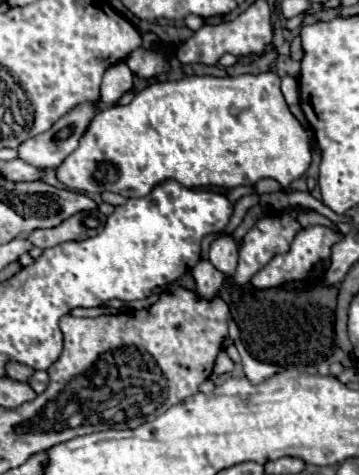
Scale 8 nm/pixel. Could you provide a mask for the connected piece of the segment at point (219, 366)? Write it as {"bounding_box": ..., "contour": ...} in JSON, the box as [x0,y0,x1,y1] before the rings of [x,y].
{"bounding_box":[214,338,234,374],"contour":[[[226,338],[224,344],[222,344],[222,352],[218,354],[218,358],[216,358],[216,366],[214,366],[214,372],[216,372],[216,374],[226,374],[226,372],[230,372],[230,370],[234,368],[234,362],[232,362],[230,356],[226,354],[226,348],[228,348],[230,344],[232,344],[230,338]]]}

